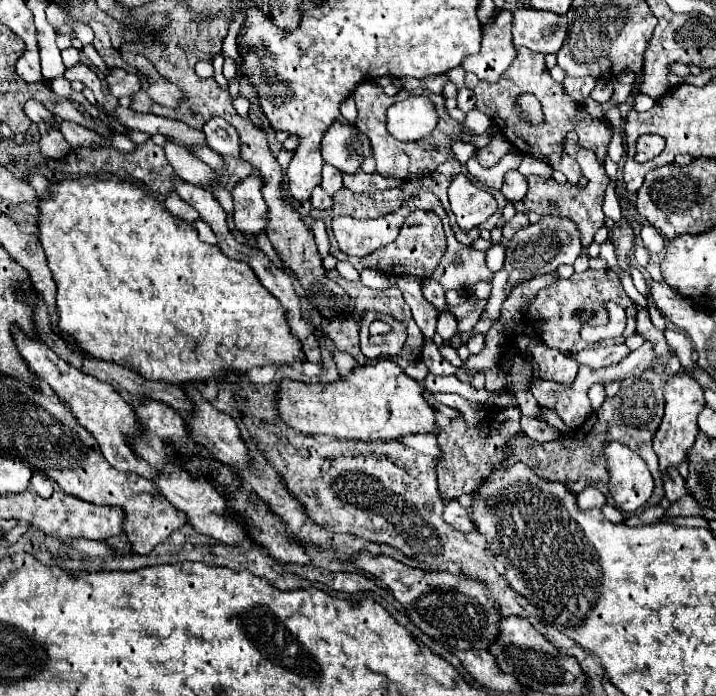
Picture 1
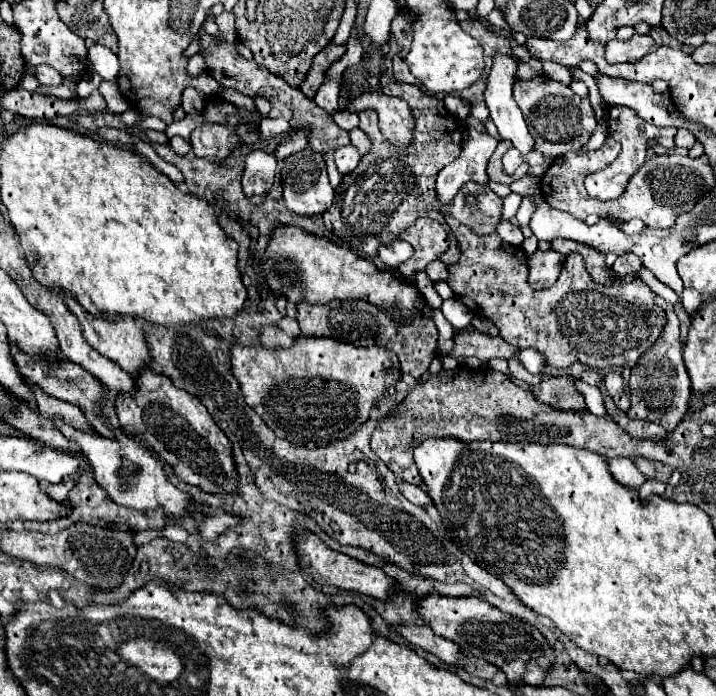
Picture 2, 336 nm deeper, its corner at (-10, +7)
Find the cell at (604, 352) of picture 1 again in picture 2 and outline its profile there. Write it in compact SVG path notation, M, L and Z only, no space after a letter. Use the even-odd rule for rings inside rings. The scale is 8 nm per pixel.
M455 332L455 348L453 356L477 356L479 360L491 358L511 358L517 356L519 350L511 348L501 336L487 336L483 332Z

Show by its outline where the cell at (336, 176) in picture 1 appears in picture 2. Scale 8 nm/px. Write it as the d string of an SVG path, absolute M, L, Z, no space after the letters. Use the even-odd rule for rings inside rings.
M345 146L345 148L337 148L335 150L335 164L337 164L337 170L341 174L347 174L347 172L353 172L353 168L359 164L361 156L357 152L355 146Z

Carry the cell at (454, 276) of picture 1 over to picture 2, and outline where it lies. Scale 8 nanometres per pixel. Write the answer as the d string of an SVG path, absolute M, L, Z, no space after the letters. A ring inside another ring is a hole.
M445 214L445 222L451 226L461 248L461 258L457 264L449 266L447 280L457 300L461 300L475 316L491 320L509 344L515 344L521 350L535 348L537 352L541 352L545 356L547 366L557 370L563 370L573 362L583 362L587 366L601 370L609 366L633 366L639 360L639 356L659 338L661 326L665 322L665 312L661 312L661 308L653 304L651 290L643 280L635 278L631 282L613 286L595 284L585 270L583 258L579 254L571 254L563 262L557 282L547 290L533 292L528 283L529 270L521 248L507 244L499 234L479 238L467 226L459 224L451 214Z

